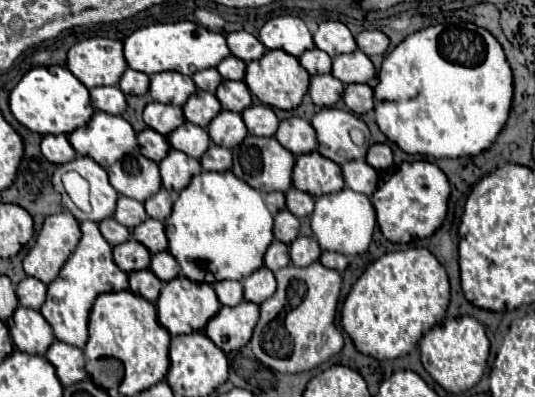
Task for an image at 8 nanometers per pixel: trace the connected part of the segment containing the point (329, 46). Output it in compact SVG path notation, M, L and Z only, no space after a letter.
M321 22L317 32L313 34L313 40L315 40L315 46L327 52L331 58L337 54L353 52L357 48L353 34L341 22Z

